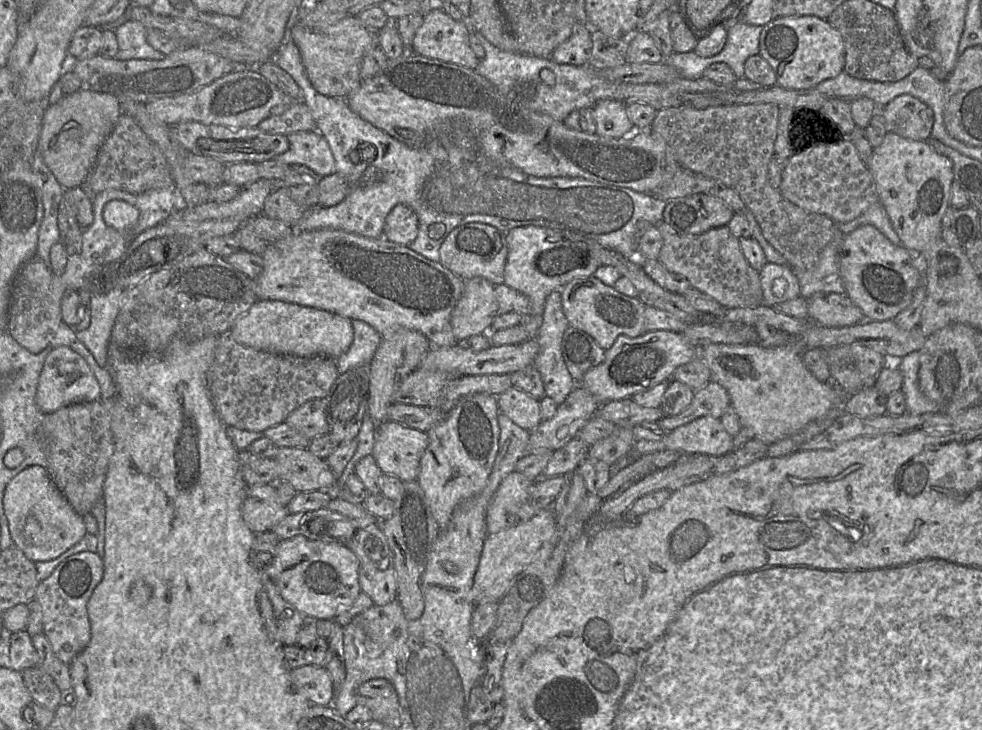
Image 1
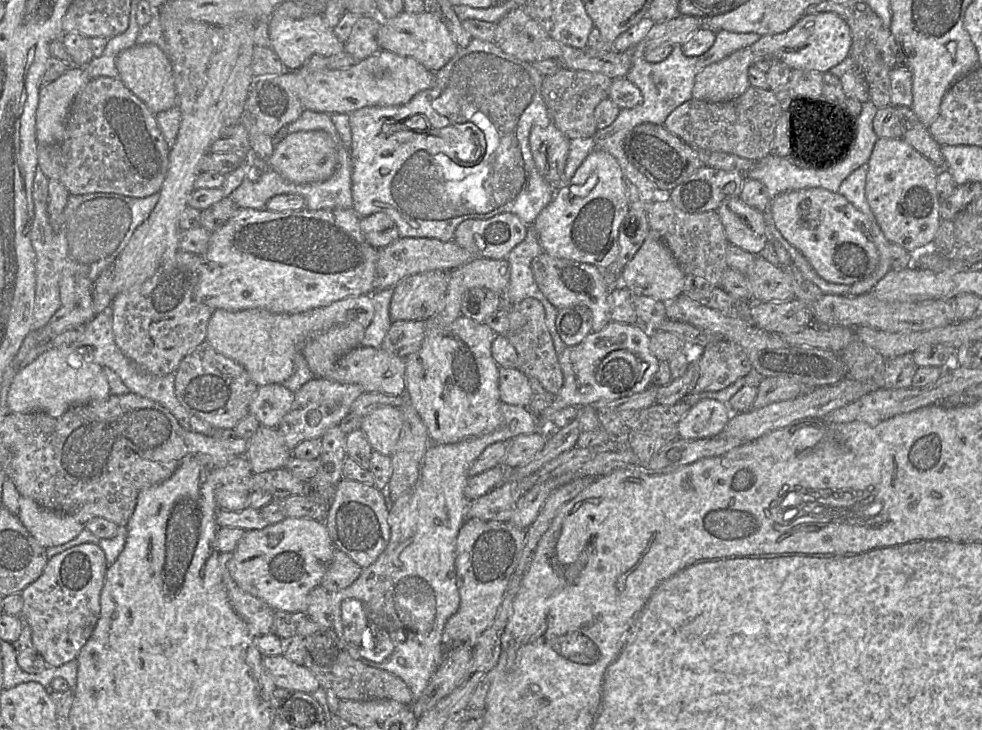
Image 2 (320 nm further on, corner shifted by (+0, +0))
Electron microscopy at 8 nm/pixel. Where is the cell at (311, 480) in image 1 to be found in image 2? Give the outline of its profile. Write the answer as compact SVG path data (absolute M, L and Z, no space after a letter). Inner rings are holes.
M260 425L251 438L245 457L253 473L284 468L292 451L286 446L284 437L277 428Z

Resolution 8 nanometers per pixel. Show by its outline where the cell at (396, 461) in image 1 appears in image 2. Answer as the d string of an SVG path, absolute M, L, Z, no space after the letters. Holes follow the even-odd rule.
M381 406L362 417L361 431L373 451L391 456L402 429L402 414L398 406Z

